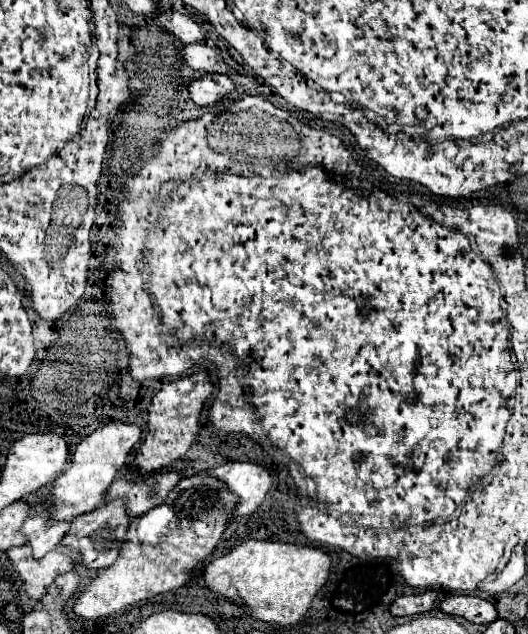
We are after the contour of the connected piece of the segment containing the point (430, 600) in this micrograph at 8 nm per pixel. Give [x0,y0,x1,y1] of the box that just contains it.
[389,590,437,616]

